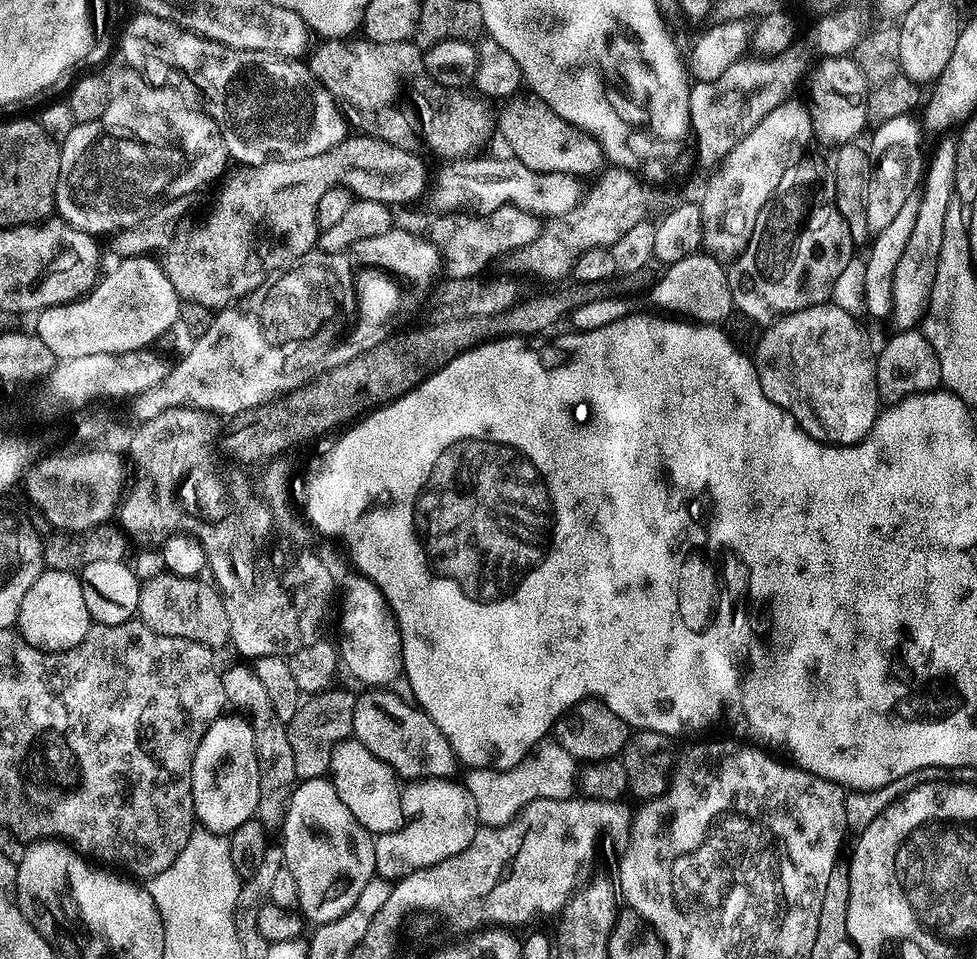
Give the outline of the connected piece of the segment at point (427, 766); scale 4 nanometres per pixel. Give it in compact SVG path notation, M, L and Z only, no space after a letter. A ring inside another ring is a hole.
M376 686L364 691L355 697L351 735L360 740L370 754L382 758L404 782L453 775L452 771L458 768L456 755L450 742L425 712L415 703L404 701L398 693L387 692L390 691L387 687Z

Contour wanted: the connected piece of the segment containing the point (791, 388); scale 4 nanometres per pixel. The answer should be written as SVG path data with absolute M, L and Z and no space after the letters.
M836 302L789 312L765 328L754 351L762 394L785 408L800 425L817 424L831 443L860 443L872 431L882 408L876 380L881 341L876 341L866 325L859 324Z

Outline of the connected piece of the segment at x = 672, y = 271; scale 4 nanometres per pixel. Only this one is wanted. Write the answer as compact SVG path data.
M694 252L686 254L682 259L674 264L667 265L664 274L660 274L650 290L652 300L660 307L670 311L667 313L678 315L679 317L694 321L695 323L717 325L723 323L729 314L733 313L735 304L733 295L730 294L729 278L725 265L714 256L709 256L705 252Z

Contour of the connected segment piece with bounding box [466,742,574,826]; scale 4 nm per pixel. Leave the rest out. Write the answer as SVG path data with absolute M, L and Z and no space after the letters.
M544 742L535 750L518 761L513 768L497 770L491 768L473 768L467 774L466 791L474 805L474 816L484 826L507 824L520 809L537 796L555 796L568 798L573 795L573 783L568 780L568 770L574 758L566 750L552 742Z

